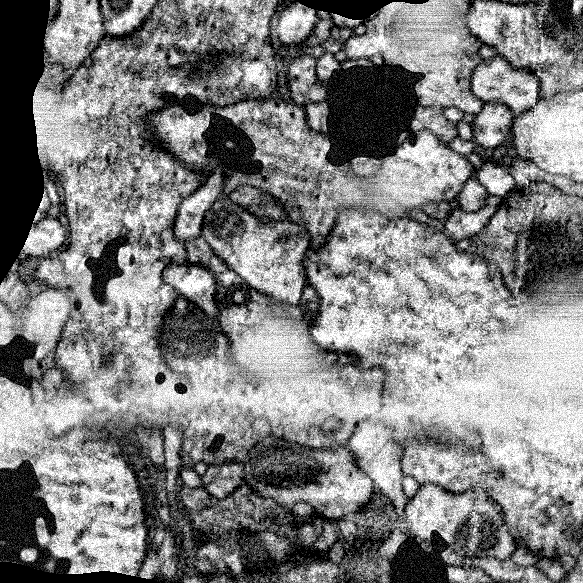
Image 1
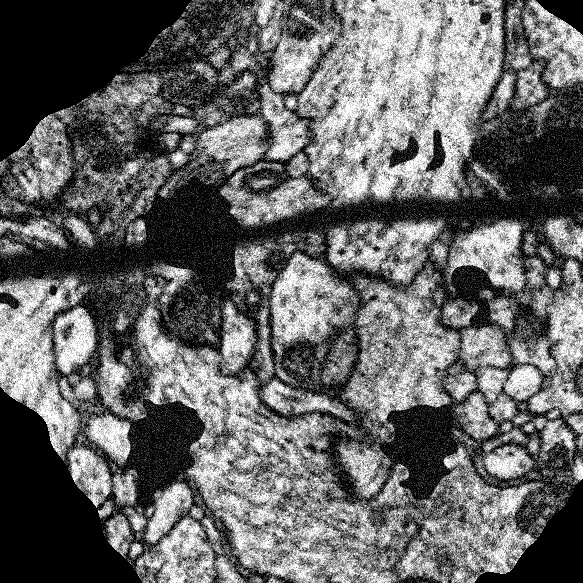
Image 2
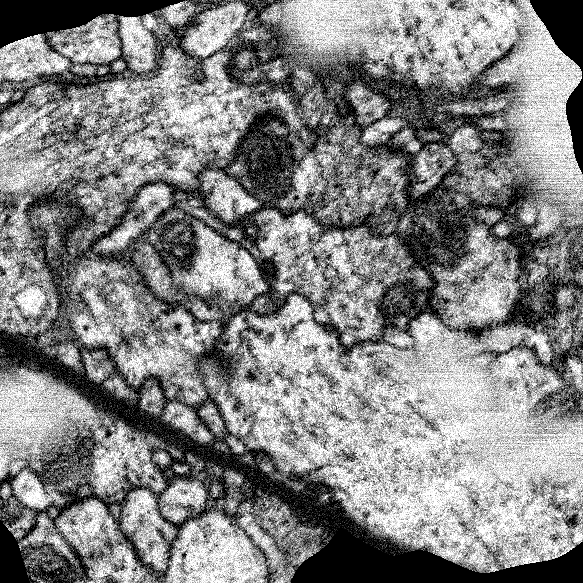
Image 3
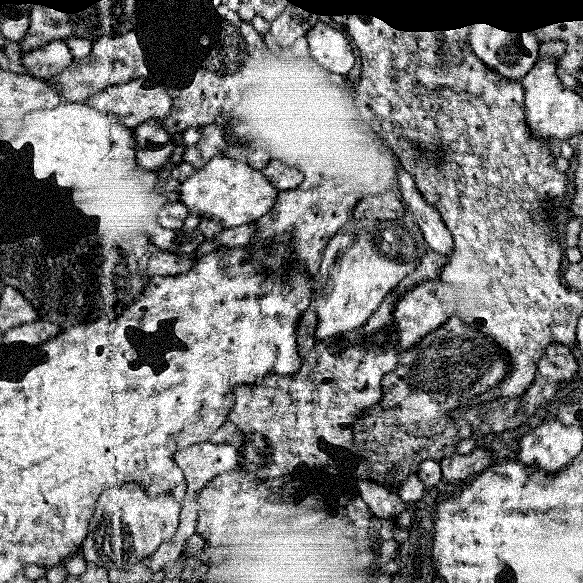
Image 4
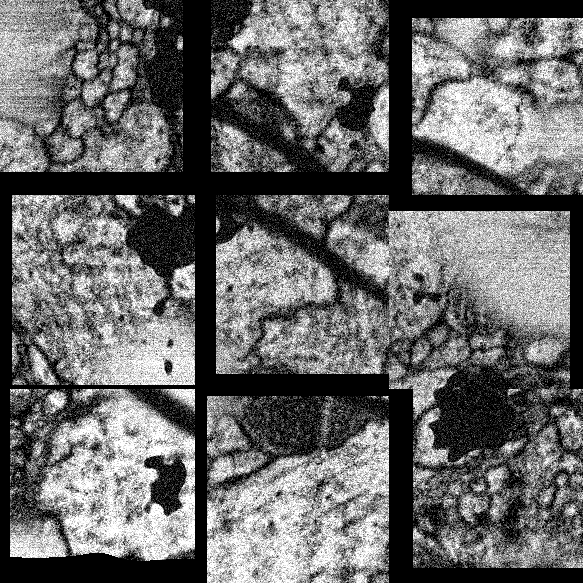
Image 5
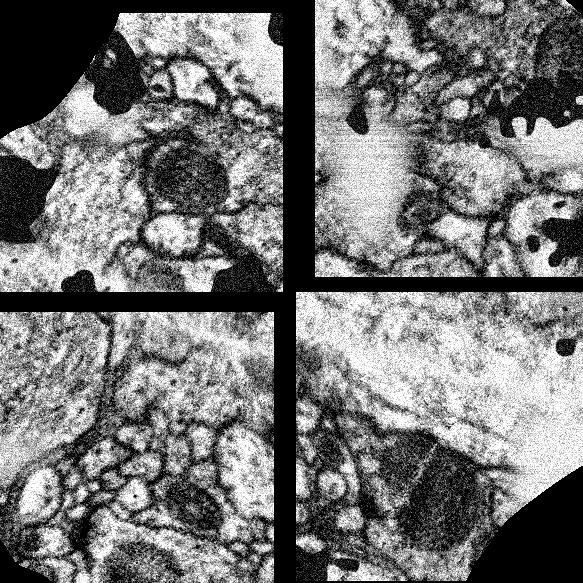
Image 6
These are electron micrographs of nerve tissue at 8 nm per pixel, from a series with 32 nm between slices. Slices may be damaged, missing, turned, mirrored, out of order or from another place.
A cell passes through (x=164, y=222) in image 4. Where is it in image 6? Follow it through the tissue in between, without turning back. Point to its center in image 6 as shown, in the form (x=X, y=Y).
(x=330, y=485)

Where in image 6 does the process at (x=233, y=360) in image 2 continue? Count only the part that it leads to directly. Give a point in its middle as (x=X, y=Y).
(x=172, y=232)

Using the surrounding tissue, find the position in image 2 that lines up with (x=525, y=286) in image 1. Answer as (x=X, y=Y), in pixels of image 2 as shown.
(x=479, y=160)

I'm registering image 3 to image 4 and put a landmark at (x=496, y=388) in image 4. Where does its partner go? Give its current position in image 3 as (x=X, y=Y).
(x=282, y=113)

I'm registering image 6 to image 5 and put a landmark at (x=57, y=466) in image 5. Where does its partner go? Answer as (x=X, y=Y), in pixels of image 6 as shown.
(x=360, y=51)

